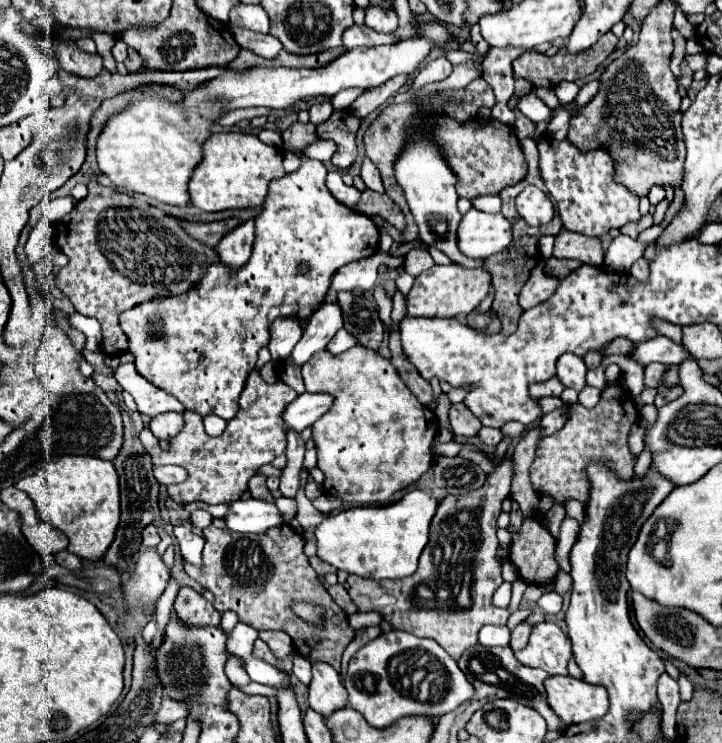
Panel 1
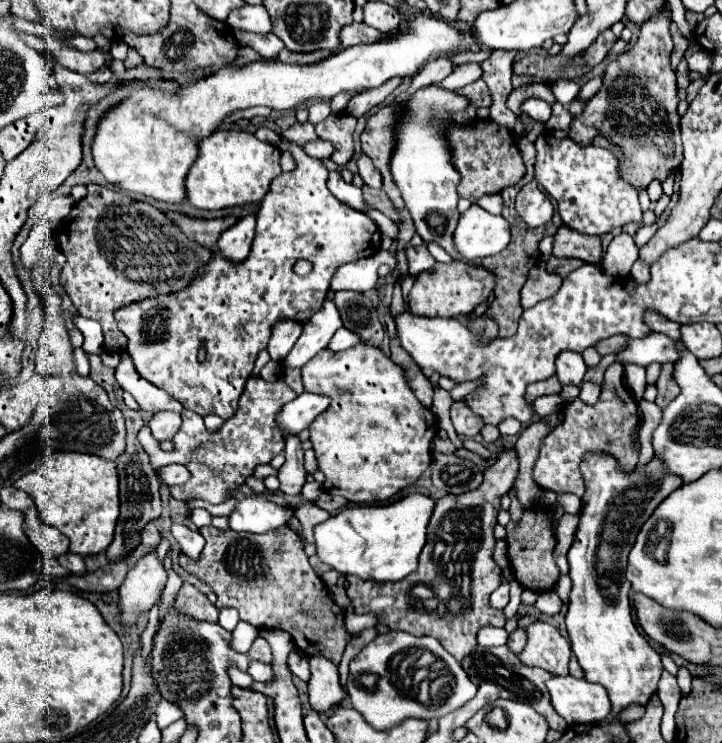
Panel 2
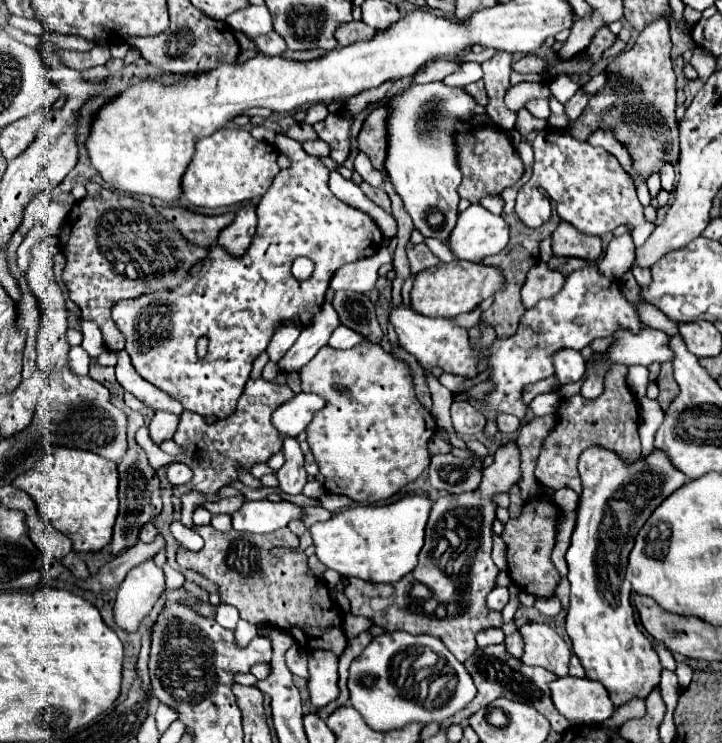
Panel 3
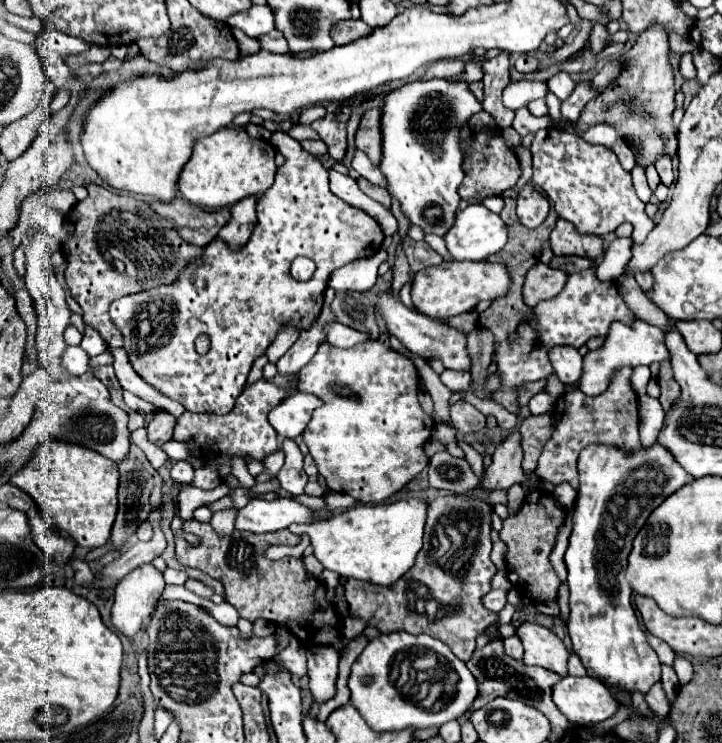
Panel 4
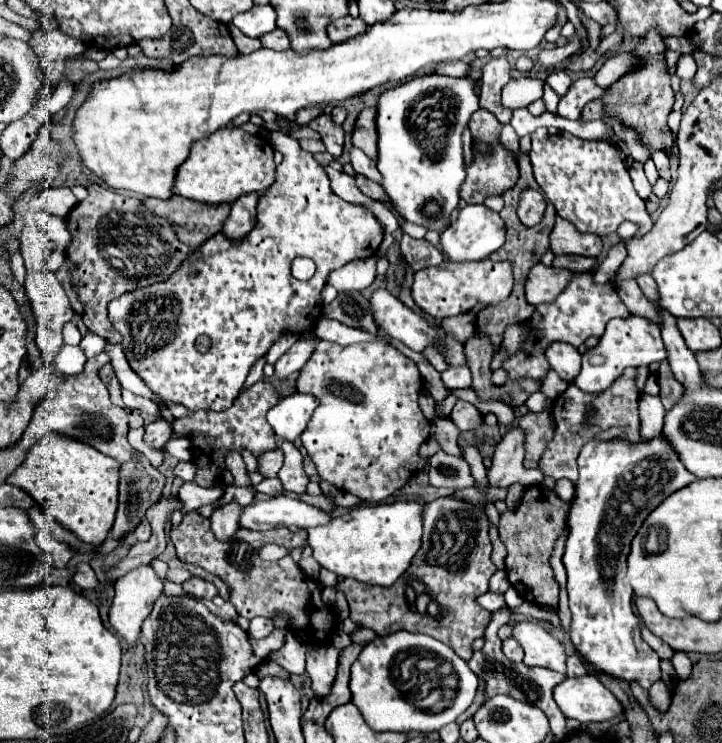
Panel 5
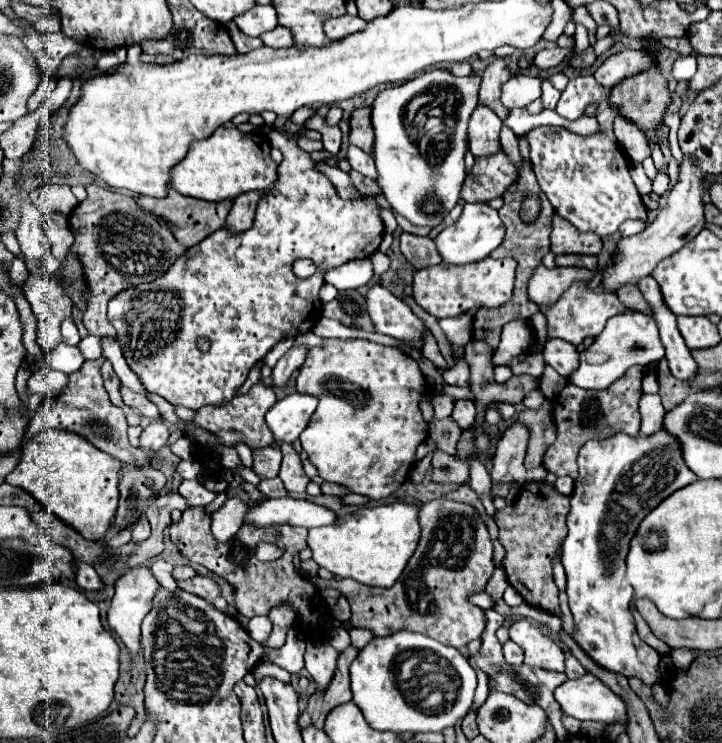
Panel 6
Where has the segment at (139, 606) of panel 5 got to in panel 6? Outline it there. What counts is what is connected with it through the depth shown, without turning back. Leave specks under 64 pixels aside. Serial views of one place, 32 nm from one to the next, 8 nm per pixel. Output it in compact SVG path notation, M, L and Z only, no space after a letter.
M134 568L134 570L128 570L124 576L120 576L116 580L116 594L110 602L110 610L108 610L108 626L120 636L120 640L124 642L124 646L128 648L128 654L130 658L134 660L134 656L140 652L140 626L142 626L142 620L144 616L150 612L152 608L152 598L158 590L158 582L154 578L154 574L148 570L148 568Z

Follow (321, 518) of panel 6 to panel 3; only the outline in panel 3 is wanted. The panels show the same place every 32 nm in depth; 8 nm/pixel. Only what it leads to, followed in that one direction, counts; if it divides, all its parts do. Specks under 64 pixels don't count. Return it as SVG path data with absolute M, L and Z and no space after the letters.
M246 500L240 510L232 514L232 526L240 532L270 534L286 528L292 520L302 520L304 508L288 500Z

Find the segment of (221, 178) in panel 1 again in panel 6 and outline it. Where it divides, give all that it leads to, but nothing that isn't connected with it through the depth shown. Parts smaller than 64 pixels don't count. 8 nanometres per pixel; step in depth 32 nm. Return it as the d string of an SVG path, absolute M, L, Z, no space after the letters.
M220 126L210 138L198 140L190 146L188 154L176 168L172 168L172 188L178 190L184 196L200 198L200 200L210 200L210 202L220 202L220 200L234 200L238 194L250 192L250 190L268 190L270 184L276 180L276 164L270 158L270 142L266 134L262 132L240 132L238 128L226 128Z

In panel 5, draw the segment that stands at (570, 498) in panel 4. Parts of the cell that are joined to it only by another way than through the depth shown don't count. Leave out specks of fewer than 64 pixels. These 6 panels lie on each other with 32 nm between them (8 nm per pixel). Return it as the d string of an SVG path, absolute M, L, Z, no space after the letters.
M558 480L556 486L554 486L554 492L556 492L562 500L570 502L572 496L574 496L574 484L572 484L570 480Z

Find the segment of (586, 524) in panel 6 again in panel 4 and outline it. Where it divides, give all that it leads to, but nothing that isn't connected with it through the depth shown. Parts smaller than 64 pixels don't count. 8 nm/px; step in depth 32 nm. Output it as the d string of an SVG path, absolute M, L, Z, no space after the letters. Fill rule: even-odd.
M658 442L650 448L640 446L638 450L590 444L580 452L578 472L578 496L570 512L572 534L564 554L570 588L568 634L588 676L596 676L608 686L624 686L630 692L648 692L660 680L660 660L648 646L634 614L632 588L624 578L626 558L634 536L652 510L678 488L692 482L694 476L688 476L668 448ZM630 508L634 510L632 514Z

